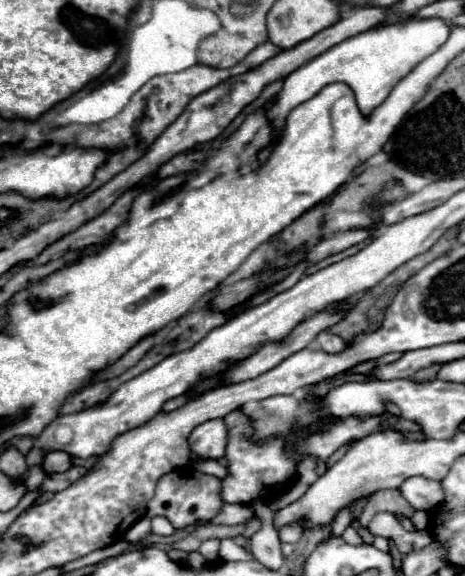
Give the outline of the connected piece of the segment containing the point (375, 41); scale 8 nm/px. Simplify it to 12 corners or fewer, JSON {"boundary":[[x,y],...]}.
{"boundary":[[445,20],[361,32],[285,78],[275,130],[331,82],[367,116],[449,36]]}

